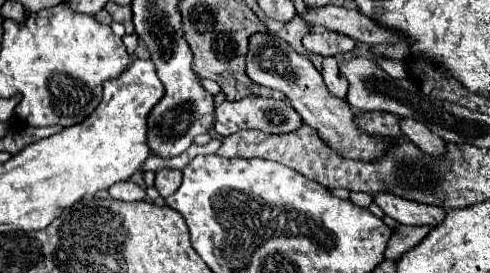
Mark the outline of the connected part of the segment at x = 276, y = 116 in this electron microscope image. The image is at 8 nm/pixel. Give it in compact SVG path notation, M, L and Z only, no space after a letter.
M244 97L240 101L224 101L222 105L216 107L216 121L214 121L214 129L222 137L228 137L242 129L258 129L264 133L280 135L280 133L290 133L300 125L302 125L302 117L292 109L288 101L276 101L268 97Z

